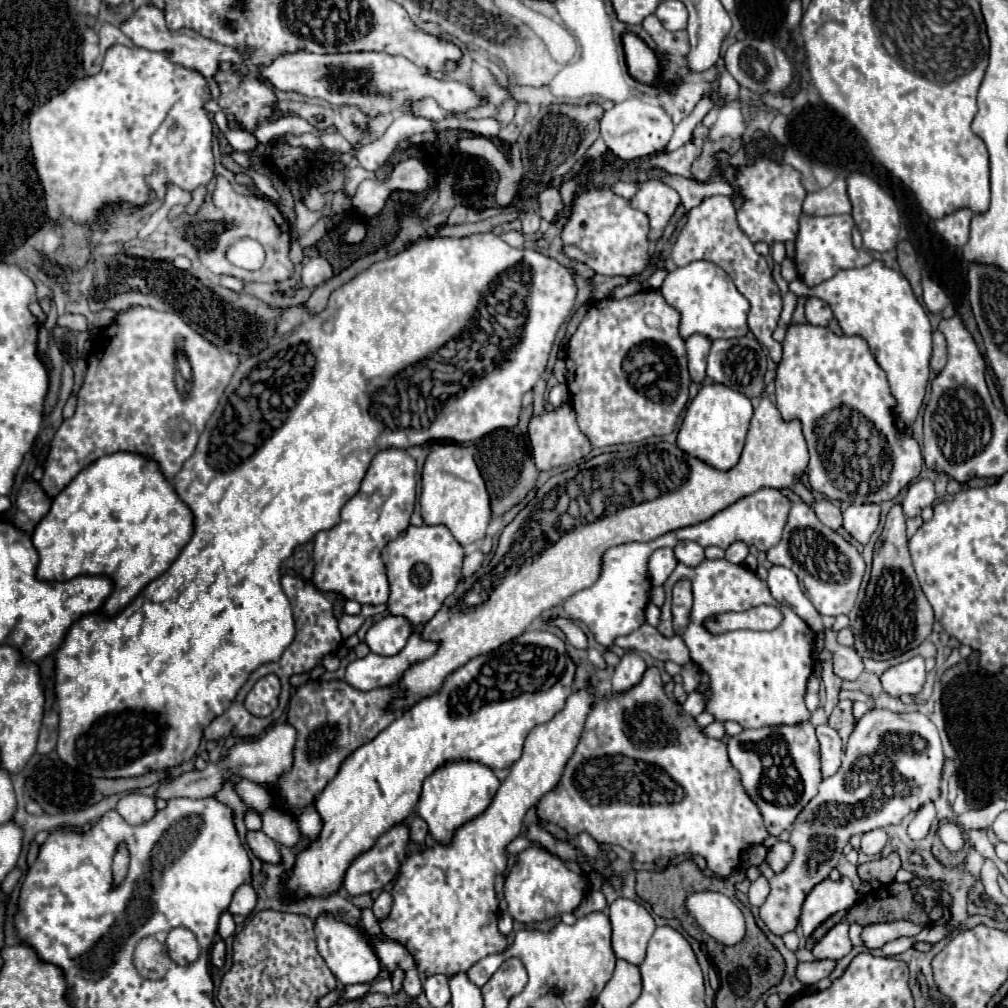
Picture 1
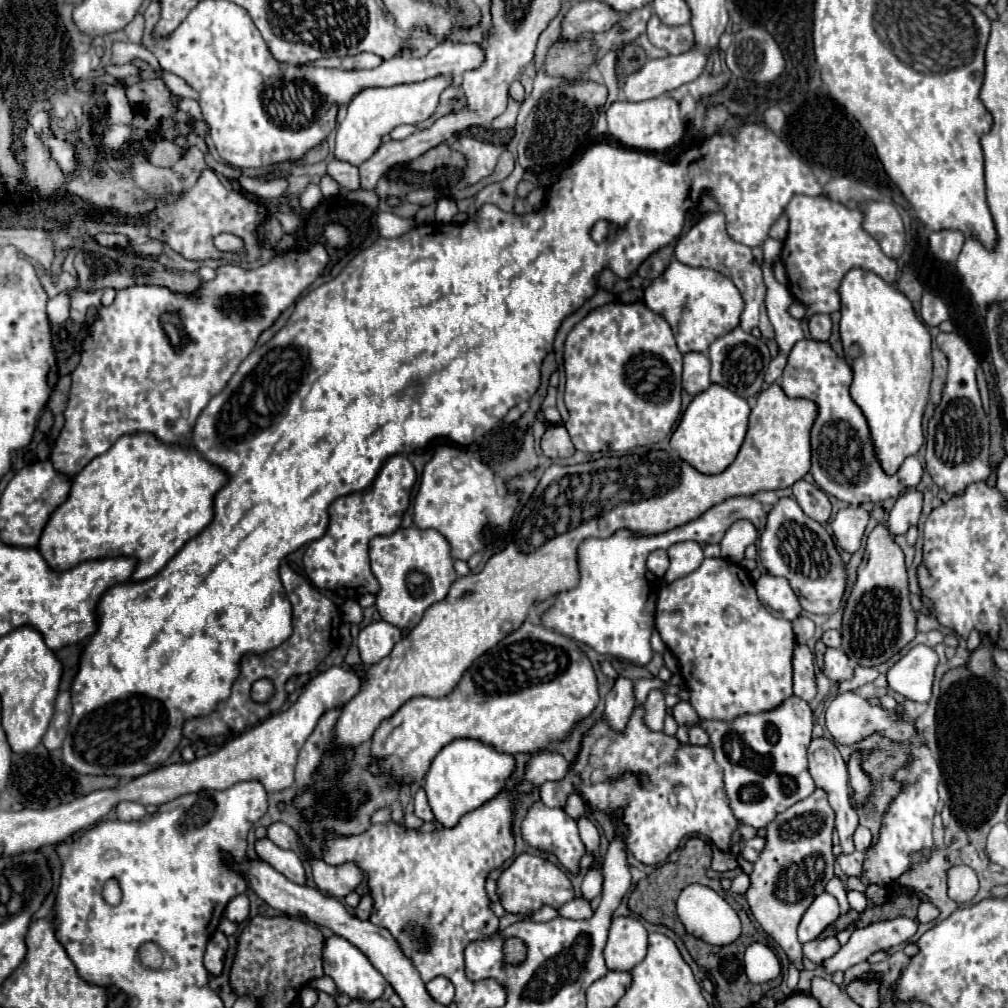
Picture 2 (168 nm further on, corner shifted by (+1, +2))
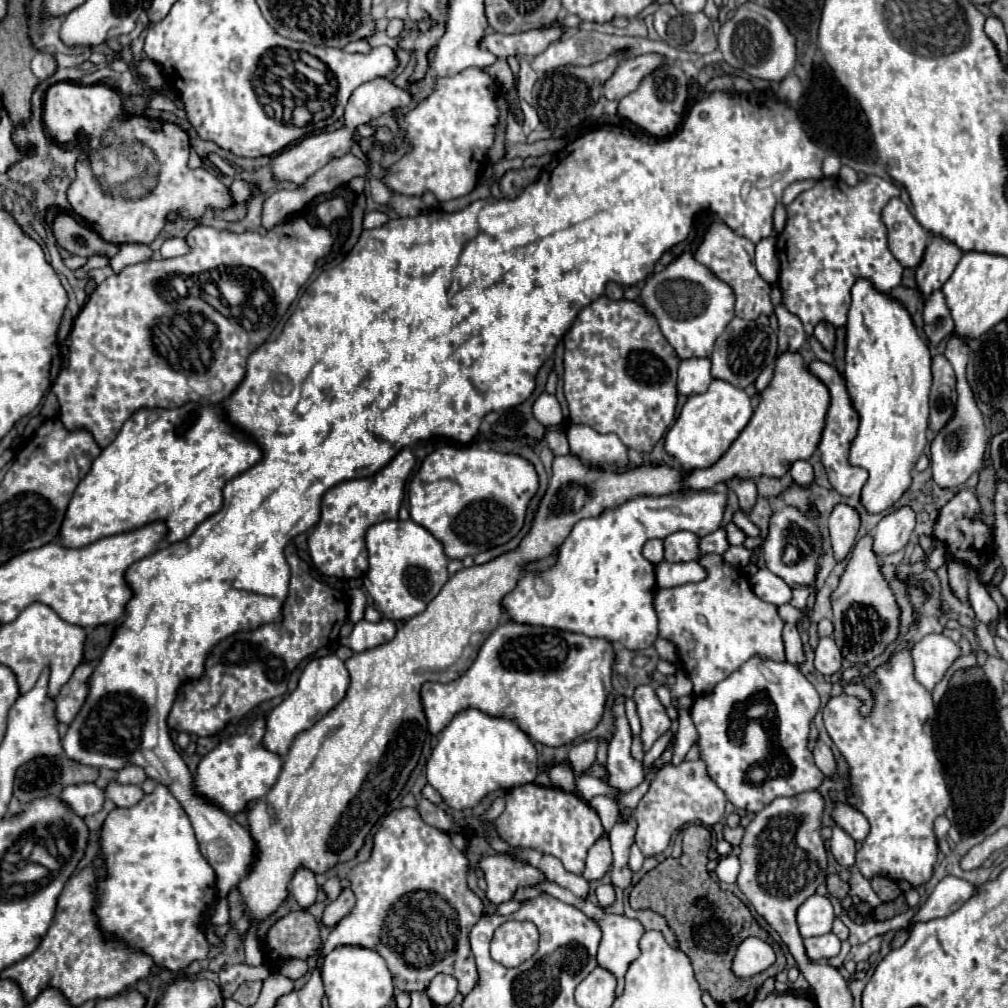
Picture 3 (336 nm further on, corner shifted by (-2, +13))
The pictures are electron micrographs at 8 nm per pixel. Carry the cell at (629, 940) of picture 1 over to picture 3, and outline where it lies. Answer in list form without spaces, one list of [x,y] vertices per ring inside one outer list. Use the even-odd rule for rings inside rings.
[[[544,881],[544,883],[536,885],[536,887],[542,889],[542,891],[546,891],[548,895],[552,895],[552,897],[556,897],[556,899],[568,903],[568,905],[578,907],[578,909],[580,909],[582,913],[586,913],[588,917],[598,919],[598,923],[600,923],[600,927],[602,927],[602,941],[600,941],[600,947],[598,947],[598,965],[600,965],[600,967],[606,967],[608,971],[614,973],[614,977],[616,977],[617,981],[615,994],[616,997],[621,996],[624,989],[624,973],[626,973],[628,965],[640,955],[640,945],[638,945],[638,943],[640,943],[640,937],[644,935],[644,925],[642,925],[638,919],[630,919],[630,917],[626,917],[626,915],[608,915],[608,913],[604,913],[600,907],[592,905],[588,899],[582,899],[582,897],[574,895],[572,891],[566,891],[564,887],[558,887],[556,883]]]

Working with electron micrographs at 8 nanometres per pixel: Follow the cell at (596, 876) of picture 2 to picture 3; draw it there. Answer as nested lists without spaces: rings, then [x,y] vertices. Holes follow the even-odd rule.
[[[598,885],[596,887],[596,897],[598,897],[602,907],[610,905],[614,901],[614,889],[612,889],[612,885]]]

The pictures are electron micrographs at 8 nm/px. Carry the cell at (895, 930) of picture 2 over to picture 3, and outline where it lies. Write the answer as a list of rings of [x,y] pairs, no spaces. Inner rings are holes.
[[[948,875],[936,885],[936,889],[928,897],[928,901],[918,909],[918,913],[912,917],[912,923],[946,917],[952,911],[956,911],[972,893],[974,893],[972,883]]]

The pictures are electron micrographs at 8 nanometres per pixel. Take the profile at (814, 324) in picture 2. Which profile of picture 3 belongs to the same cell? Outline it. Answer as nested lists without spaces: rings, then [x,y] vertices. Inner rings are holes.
[[[820,321],[814,329],[814,337],[824,345],[824,349],[832,351],[832,347],[834,347],[834,327],[830,323]]]

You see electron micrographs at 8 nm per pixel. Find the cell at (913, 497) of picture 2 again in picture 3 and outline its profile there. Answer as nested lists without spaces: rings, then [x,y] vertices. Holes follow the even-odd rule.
[[[904,505],[894,513],[884,515],[884,519],[876,525],[876,533],[872,533],[876,555],[882,557],[902,549],[910,541],[914,525],[916,525],[916,517],[910,505]]]

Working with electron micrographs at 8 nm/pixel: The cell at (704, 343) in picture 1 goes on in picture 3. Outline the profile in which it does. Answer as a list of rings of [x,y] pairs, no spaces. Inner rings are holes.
[[[694,357],[684,359],[678,369],[678,393],[682,395],[696,395],[708,389],[712,381],[710,375],[710,359],[708,357]]]

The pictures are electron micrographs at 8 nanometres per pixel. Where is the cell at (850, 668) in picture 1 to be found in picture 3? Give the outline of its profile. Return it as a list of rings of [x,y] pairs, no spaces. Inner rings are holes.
[[[824,637],[820,639],[818,647],[816,647],[816,657],[814,657],[814,665],[822,675],[832,675],[836,671],[840,671],[842,667],[842,653],[838,649],[838,645],[834,643],[832,637]]]

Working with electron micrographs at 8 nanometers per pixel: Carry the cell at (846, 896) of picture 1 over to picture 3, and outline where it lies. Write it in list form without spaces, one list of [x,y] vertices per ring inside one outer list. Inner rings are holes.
[[[812,895],[808,897],[800,909],[798,909],[798,929],[800,935],[814,937],[814,935],[826,935],[832,931],[834,923],[834,907],[830,903],[828,895]]]

